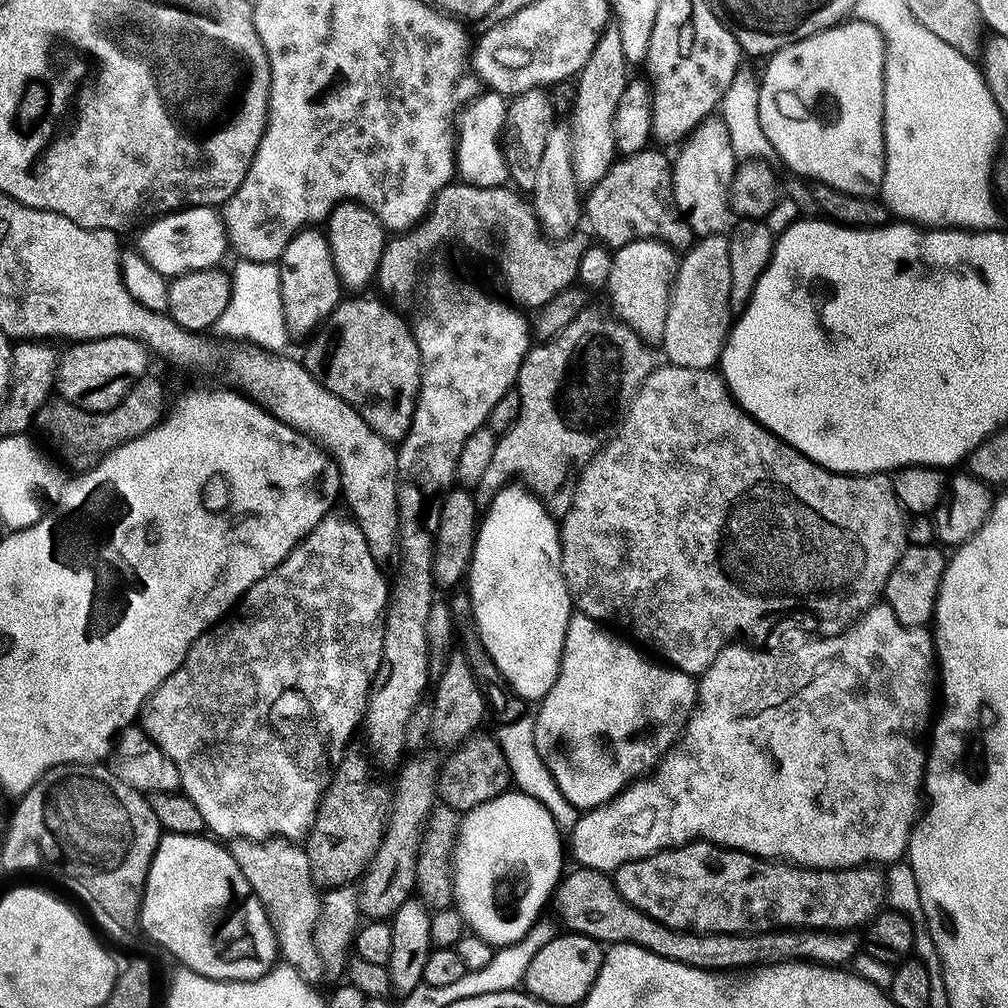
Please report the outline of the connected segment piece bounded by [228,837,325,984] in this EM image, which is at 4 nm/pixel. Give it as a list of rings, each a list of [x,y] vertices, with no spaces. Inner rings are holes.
[[[272,837],[265,841],[233,839],[229,843],[228,849],[243,874],[245,885],[261,902],[268,921],[271,922],[271,928],[276,936],[277,951],[281,959],[289,967],[296,969],[309,984],[316,984],[316,981],[321,981],[325,975],[313,936],[315,922],[319,914],[321,895],[318,886],[313,882],[307,851],[299,843],[281,837]]]

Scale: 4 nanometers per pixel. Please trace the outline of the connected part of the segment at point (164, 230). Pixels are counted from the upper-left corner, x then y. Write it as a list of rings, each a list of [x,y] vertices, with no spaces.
[[[189,206],[183,210],[173,210],[153,219],[145,228],[148,229],[140,236],[139,254],[165,278],[175,278],[203,268],[215,268],[221,263],[219,260],[224,256],[224,248],[229,247],[224,221],[212,206]]]

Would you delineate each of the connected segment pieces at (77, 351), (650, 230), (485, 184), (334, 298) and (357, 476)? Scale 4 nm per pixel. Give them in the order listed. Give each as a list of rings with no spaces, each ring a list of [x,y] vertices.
[[[107,336],[101,340],[76,342],[56,365],[55,391],[59,399],[77,404],[85,413],[105,412],[122,402],[126,394],[149,371],[150,353],[143,344],[125,336]]]
[[[652,151],[635,152],[633,156],[617,159],[605,177],[587,193],[586,224],[589,224],[587,227],[591,235],[609,249],[621,248],[635,240],[661,240],[676,250],[687,250],[694,243],[692,227],[676,209],[676,199],[672,197],[672,168],[669,157],[667,160],[662,153]]]
[[[484,90],[463,109],[458,120],[458,147],[456,162],[458,176],[463,183],[479,188],[498,188],[509,183],[508,165],[504,163],[504,153],[498,143],[498,132],[492,129],[492,120],[502,122],[508,113],[509,101],[500,93]]]
[[[309,226],[299,232],[280,255],[278,267],[281,280],[281,304],[284,309],[285,326],[293,337],[315,333],[342,299],[342,285],[334,258],[330,254],[327,235]]]
[[[232,346],[228,352],[228,372],[245,388],[243,391],[255,403],[271,414],[275,420],[283,420],[298,432],[312,437],[336,462],[340,471],[340,491],[342,500],[352,510],[351,519],[369,539],[368,549],[376,561],[383,561],[384,544],[380,540],[395,541],[400,535],[400,507],[396,493],[396,454],[397,449],[385,437],[377,434],[375,428],[368,424],[340,396],[330,394],[324,385],[316,383],[316,379],[304,369],[303,363],[287,360],[284,354],[269,354],[263,348],[255,346]]]

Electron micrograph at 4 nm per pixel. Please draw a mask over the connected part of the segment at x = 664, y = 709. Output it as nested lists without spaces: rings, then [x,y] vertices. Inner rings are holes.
[[[573,611],[566,626],[558,678],[544,699],[539,701],[537,708],[540,709],[534,712],[534,742],[538,746],[538,754],[542,754],[562,794],[578,810],[603,807],[629,784],[651,771],[680,739],[696,706],[698,684],[693,677],[677,668],[647,660],[635,643],[607,630],[612,631],[601,621]]]

